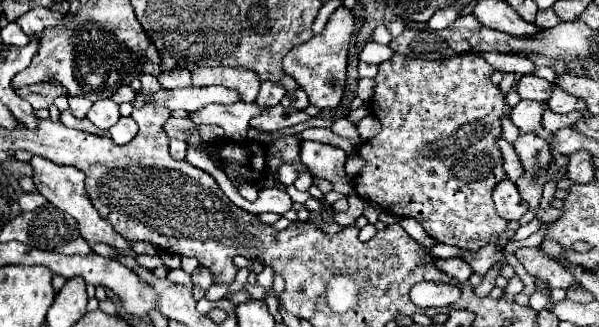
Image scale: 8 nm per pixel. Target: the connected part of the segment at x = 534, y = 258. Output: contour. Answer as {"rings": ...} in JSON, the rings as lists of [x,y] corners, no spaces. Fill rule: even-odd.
{"rings":[[[522,246],[514,254],[524,264],[528,274],[546,280],[552,288],[568,288],[572,282],[576,282],[576,278],[560,262],[548,258],[538,246],[534,248]]]}

